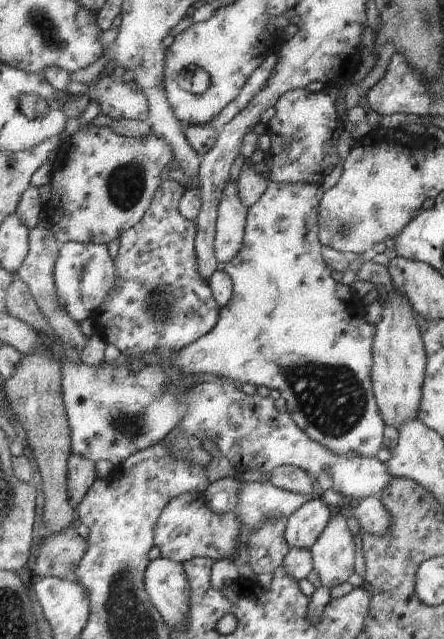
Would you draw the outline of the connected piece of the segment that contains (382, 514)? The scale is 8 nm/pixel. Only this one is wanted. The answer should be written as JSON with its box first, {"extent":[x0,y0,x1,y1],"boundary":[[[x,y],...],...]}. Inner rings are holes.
{"extent":[347,496,391,536],"boundary":[[[376,496],[353,502],[347,515],[354,527],[363,527],[364,531],[375,536],[385,536],[391,528],[390,514]]]}

